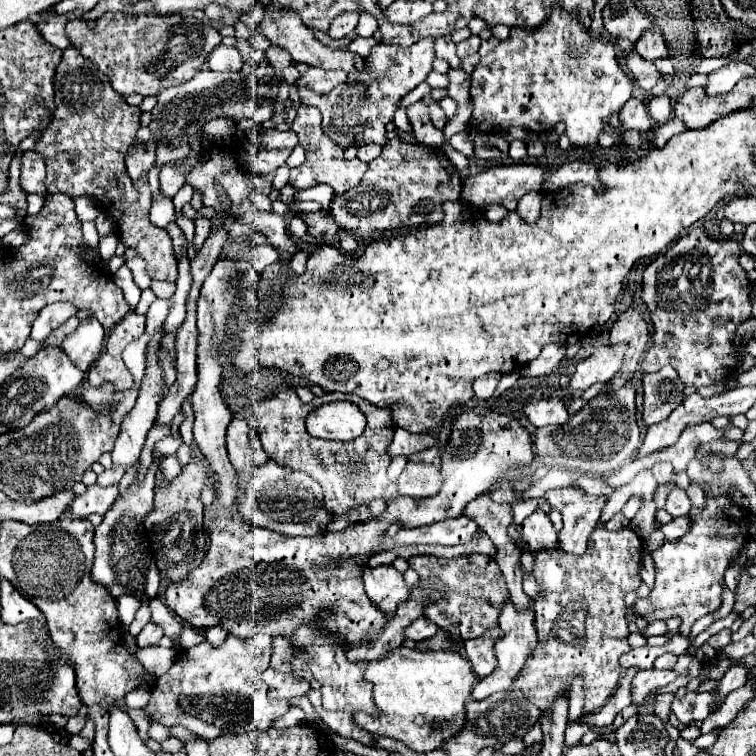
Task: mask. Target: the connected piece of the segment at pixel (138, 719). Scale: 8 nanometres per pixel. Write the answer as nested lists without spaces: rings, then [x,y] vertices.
[[[124,699],[120,701],[120,709],[130,715],[139,736],[142,740],[147,741],[149,739],[148,730],[151,723],[144,711],[142,709],[138,710],[127,707]]]

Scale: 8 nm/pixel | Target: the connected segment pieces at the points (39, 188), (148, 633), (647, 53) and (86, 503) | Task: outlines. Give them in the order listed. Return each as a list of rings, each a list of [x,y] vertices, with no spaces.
[[[35,151],[23,153],[19,185],[25,193],[37,193],[41,197],[47,195],[47,189],[45,189],[45,159],[41,155],[35,155]]]
[[[147,623],[143,627],[143,631],[137,635],[137,645],[139,647],[149,647],[149,645],[157,645],[157,641],[163,637],[163,629],[155,623]]]
[[[651,25],[649,29],[643,31],[643,35],[635,43],[635,49],[647,61],[667,57],[667,45],[665,45],[663,33],[661,33],[661,29],[657,25]]]
[[[95,483],[95,485],[87,487],[87,491],[83,495],[75,497],[75,501],[71,505],[71,515],[73,517],[87,517],[91,513],[105,515],[117,495],[119,495],[117,483],[109,485],[109,487],[101,487],[99,483]]]

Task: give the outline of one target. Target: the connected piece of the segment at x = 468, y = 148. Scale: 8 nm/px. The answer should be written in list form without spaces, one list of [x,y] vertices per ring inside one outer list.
[[[467,131],[453,135],[453,137],[449,139],[449,145],[451,145],[453,149],[463,153],[463,155],[467,155],[467,157],[473,155],[473,142],[472,138],[468,138]]]

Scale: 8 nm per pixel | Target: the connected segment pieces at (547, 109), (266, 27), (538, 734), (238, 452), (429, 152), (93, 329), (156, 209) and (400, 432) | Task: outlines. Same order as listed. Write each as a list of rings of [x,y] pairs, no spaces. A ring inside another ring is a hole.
[[[553,7],[551,17],[537,29],[511,29],[511,37],[501,41],[491,59],[481,59],[481,63],[471,73],[471,99],[473,99],[473,115],[469,127],[475,131],[493,131],[503,127],[521,127],[527,131],[547,131],[553,129],[555,123],[567,123],[567,135],[579,151],[591,153],[597,149],[597,137],[603,131],[601,119],[611,117],[611,113],[619,113],[623,105],[633,95],[631,77],[619,67],[617,47],[607,39],[589,39],[587,29],[581,27],[573,15],[567,11],[559,11]]]
[[[283,13],[277,23],[273,23],[271,17],[263,17],[263,23],[261,23],[261,33],[265,35],[265,39],[269,39],[271,45],[279,45],[283,47],[291,57],[293,61],[297,63],[305,63],[305,65],[311,65],[311,67],[321,67],[321,69],[341,69],[345,73],[351,73],[353,69],[357,71],[363,71],[363,57],[359,57],[357,53],[351,53],[349,49],[331,49],[331,47],[325,47],[323,43],[319,43],[313,33],[303,25],[303,21],[297,17],[297,15],[291,15],[291,13]]]
[[[536,723],[527,730],[524,736],[524,742],[526,748],[530,748],[532,745],[539,743],[543,739],[543,732],[539,723]]]
[[[233,419],[227,427],[227,453],[237,473],[245,473],[245,455],[249,449],[249,423],[247,419]]]
[[[387,133],[387,137],[389,143],[383,147],[381,155],[369,163],[361,183],[331,203],[331,213],[337,223],[345,231],[359,235],[361,245],[437,225],[443,219],[443,203],[461,197],[461,175],[441,149],[401,143],[393,133]],[[447,165],[449,169],[445,169]]]
[[[91,317],[79,323],[75,333],[71,333],[61,343],[61,349],[71,357],[71,361],[81,371],[87,371],[91,363],[99,357],[101,345],[103,345],[103,325],[95,317]]]
[[[161,191],[155,195],[155,201],[151,205],[151,213],[149,219],[157,225],[157,227],[167,227],[167,223],[175,221],[175,207],[173,201],[169,197],[165,197]]]
[[[397,427],[393,441],[389,443],[389,455],[397,457],[397,455],[411,455],[417,451],[424,451],[434,446],[440,446],[441,442],[437,439],[435,433],[409,433],[407,429]]]

